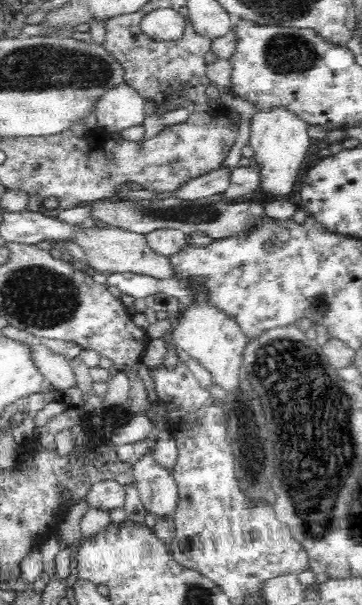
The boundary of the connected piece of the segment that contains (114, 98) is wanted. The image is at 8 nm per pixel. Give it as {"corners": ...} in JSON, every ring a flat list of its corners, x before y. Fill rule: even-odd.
{"corners":[[123,81,108,87,94,103,98,125,108,132,120,132,132,125,143,124,145,98]]}

